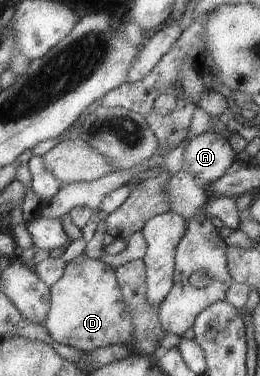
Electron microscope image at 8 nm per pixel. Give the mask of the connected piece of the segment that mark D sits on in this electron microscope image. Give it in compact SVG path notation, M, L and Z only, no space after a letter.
M81 253L65 263L60 278L49 286L49 293L49 309L43 325L54 342L72 346L80 353L113 344L130 346L133 339L131 318L112 266Z

